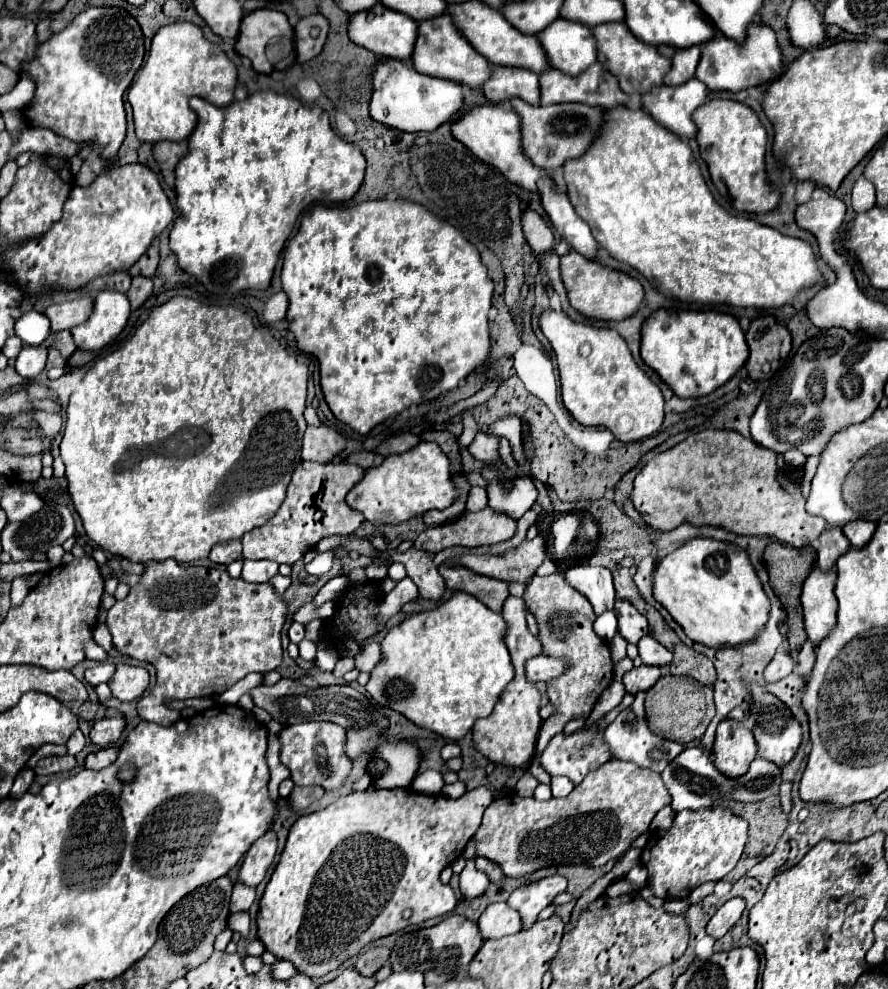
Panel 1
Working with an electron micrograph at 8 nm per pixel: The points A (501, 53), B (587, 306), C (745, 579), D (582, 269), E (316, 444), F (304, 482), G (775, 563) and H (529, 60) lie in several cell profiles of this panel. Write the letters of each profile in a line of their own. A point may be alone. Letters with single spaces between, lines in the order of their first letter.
A H
B D
C
E
F
G

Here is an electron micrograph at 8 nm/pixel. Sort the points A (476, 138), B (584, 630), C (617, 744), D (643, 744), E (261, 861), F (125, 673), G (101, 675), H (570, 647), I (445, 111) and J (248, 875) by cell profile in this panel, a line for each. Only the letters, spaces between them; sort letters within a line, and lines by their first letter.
A
B H
C D
E J
F
G
I

